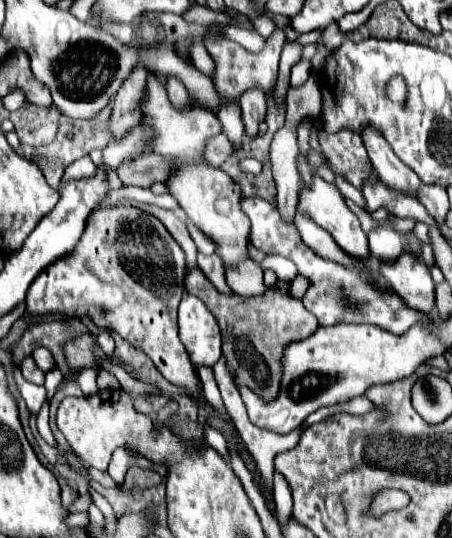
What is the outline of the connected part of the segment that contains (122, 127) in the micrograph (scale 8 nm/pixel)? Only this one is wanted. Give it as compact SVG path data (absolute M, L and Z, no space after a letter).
M141 63L135 65L131 75L123 81L117 97L113 99L113 113L109 121L109 129L115 139L121 139L127 131L141 123L141 101L143 87L149 77L149 69Z

